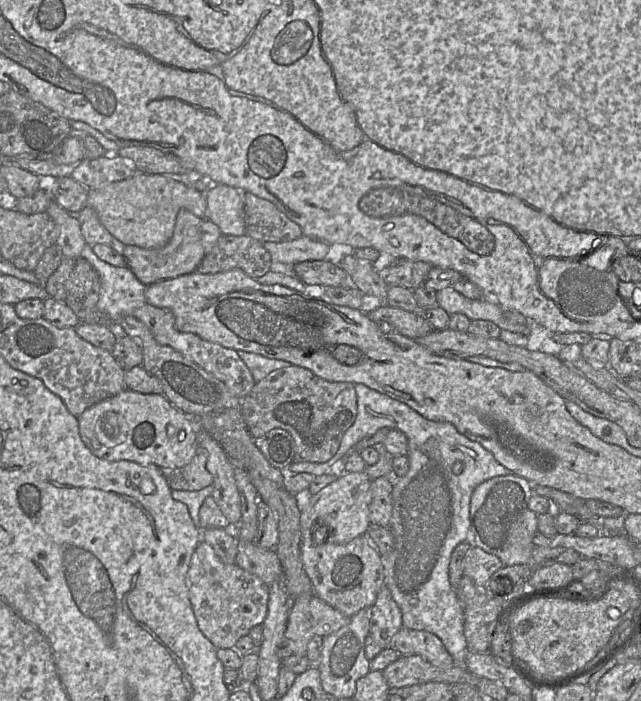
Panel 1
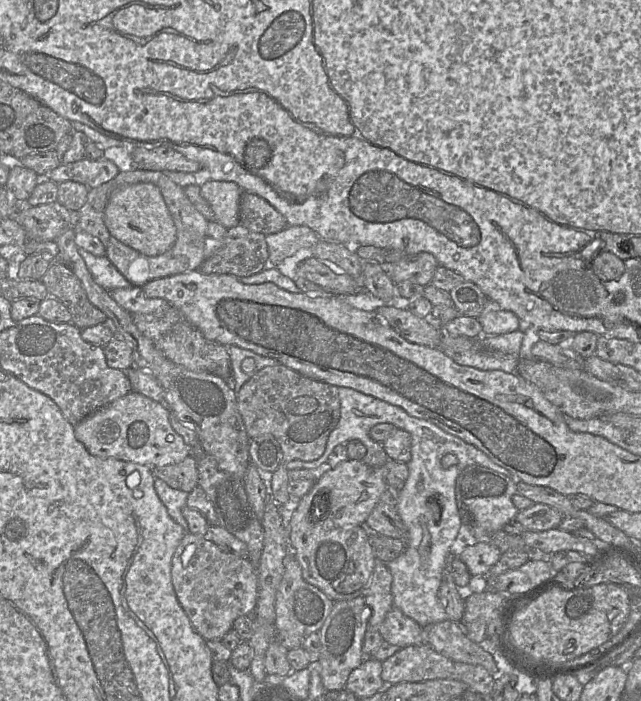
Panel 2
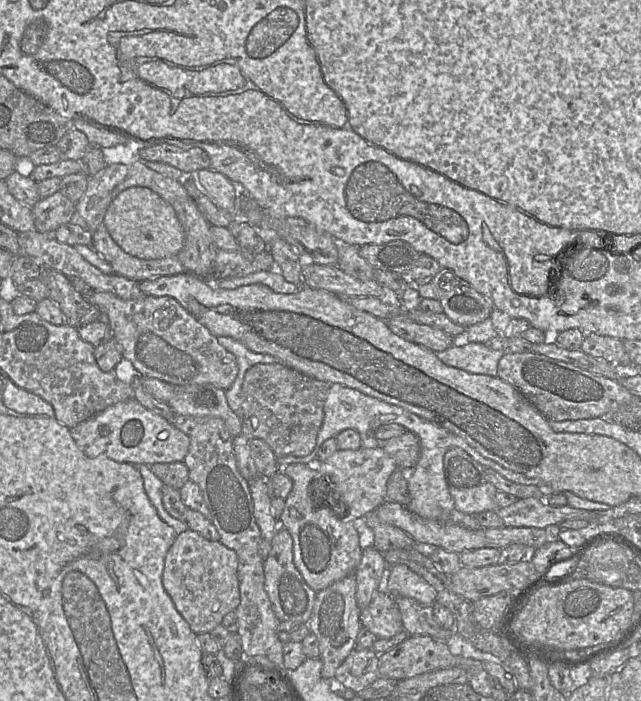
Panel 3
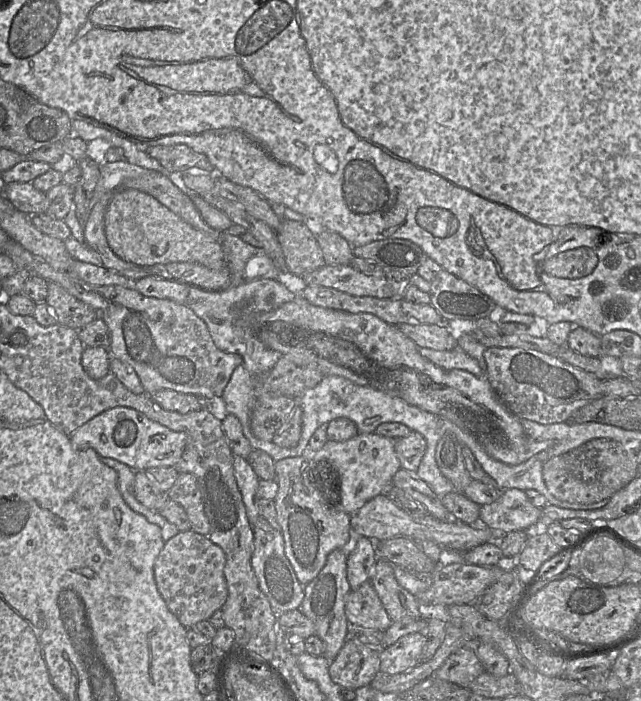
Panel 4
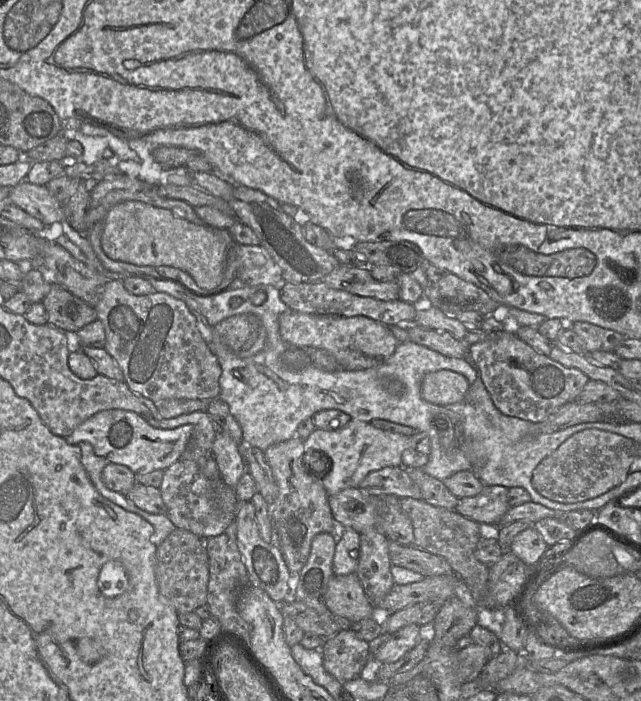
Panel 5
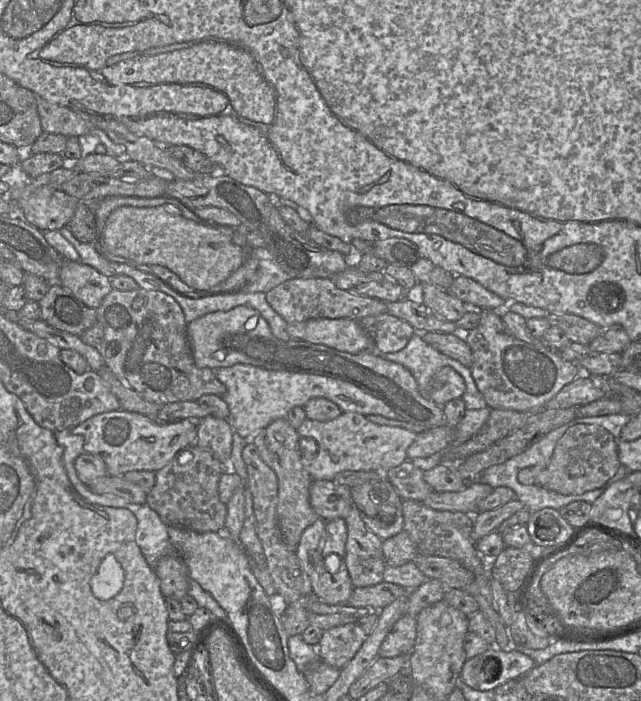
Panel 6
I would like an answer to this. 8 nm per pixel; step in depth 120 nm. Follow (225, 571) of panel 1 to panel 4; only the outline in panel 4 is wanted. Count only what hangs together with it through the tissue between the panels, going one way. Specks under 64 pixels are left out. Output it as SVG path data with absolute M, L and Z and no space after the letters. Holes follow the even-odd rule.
M192 530L180 531L165 542L154 564L154 578L168 609L185 628L208 620L225 604L228 597L225 564L226 555L222 548L208 536Z

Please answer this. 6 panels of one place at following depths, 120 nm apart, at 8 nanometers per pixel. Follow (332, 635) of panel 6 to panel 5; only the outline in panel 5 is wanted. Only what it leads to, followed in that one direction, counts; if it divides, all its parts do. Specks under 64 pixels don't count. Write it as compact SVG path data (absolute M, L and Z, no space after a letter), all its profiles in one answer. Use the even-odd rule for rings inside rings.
M345 629L325 639L320 649L324 669L340 682L360 676L370 660L369 643Z

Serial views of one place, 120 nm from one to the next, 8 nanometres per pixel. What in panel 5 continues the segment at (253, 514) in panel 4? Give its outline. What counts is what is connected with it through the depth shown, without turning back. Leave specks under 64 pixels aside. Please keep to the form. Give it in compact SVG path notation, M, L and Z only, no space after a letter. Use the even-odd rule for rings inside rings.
M218 431L212 450L223 482L234 490L240 478L247 473L247 464L239 453L238 444Z

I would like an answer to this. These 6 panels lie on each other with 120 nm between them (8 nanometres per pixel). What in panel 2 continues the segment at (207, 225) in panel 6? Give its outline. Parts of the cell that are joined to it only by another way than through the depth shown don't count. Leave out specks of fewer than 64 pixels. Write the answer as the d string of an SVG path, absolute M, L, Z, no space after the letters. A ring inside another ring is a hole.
M152 183L132 184L114 191L104 211L104 223L114 238L147 256L163 254L176 241L173 219L160 189Z

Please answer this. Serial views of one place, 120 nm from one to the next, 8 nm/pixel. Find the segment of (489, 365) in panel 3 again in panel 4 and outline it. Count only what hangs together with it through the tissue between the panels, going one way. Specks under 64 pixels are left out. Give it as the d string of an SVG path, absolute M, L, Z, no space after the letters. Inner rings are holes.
M418 347L419 353L433 364L446 369L461 369L468 371L480 379L487 379L487 373L481 370L476 359L456 347L451 351L439 351Z

